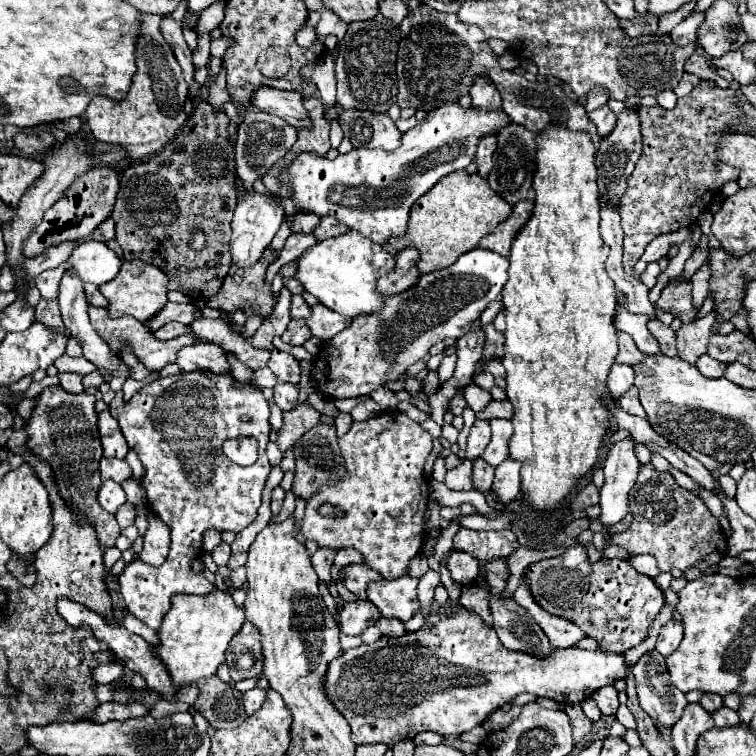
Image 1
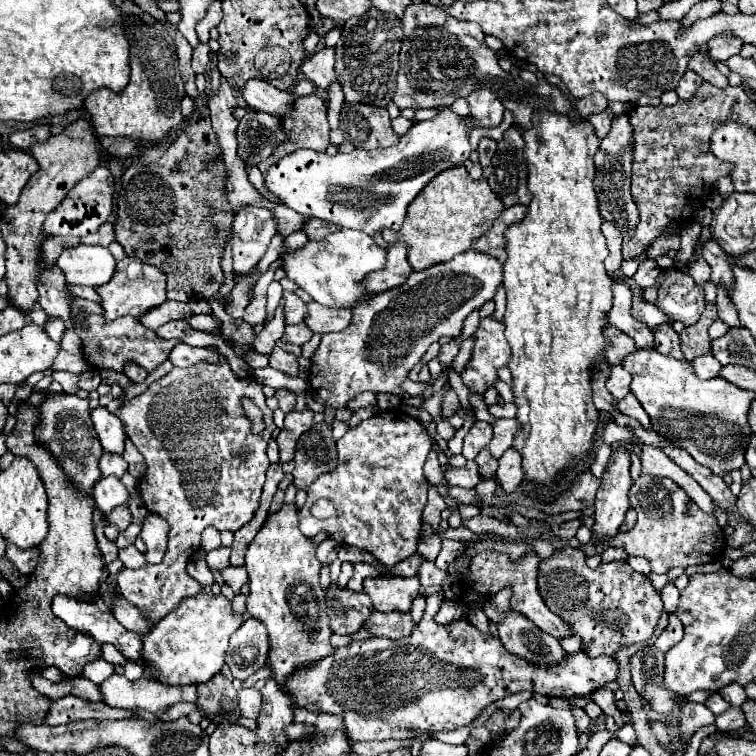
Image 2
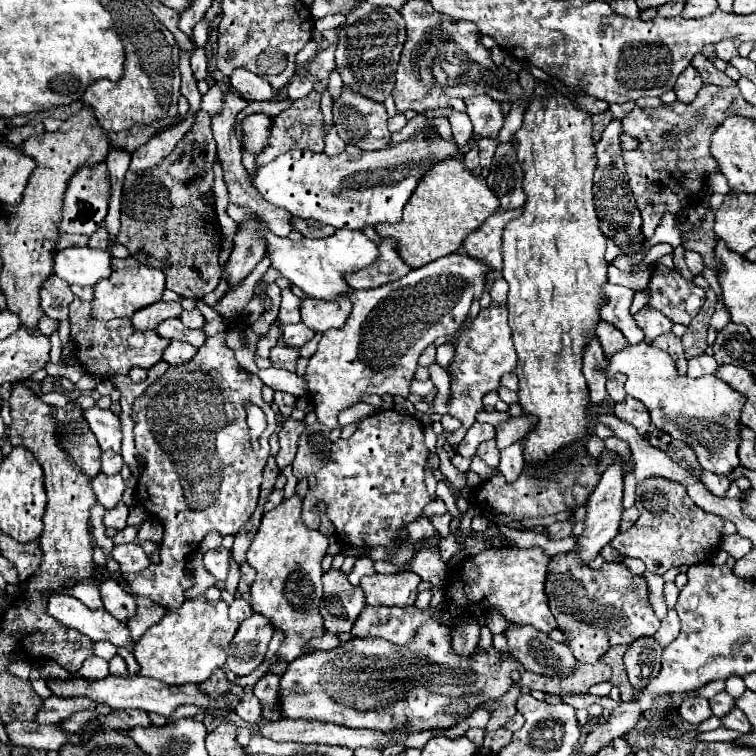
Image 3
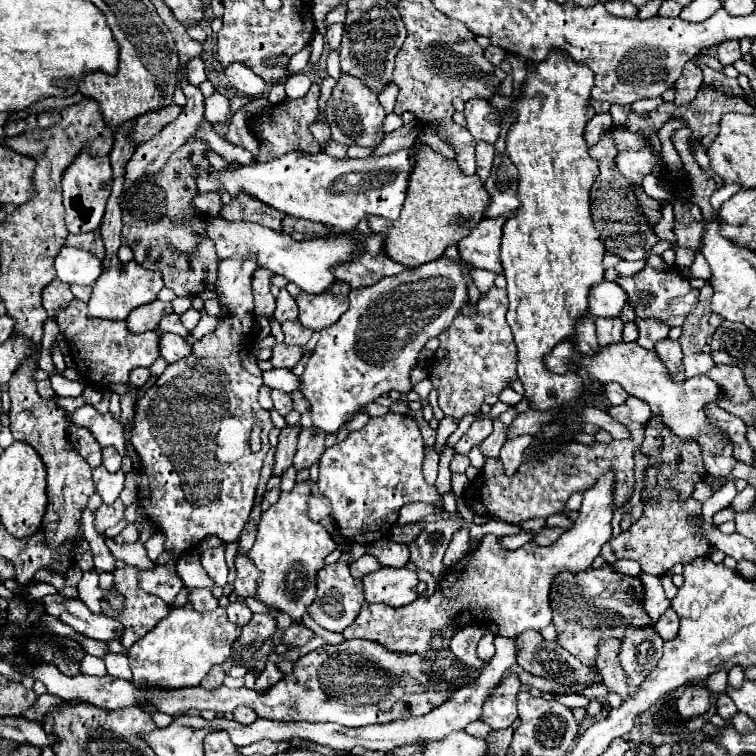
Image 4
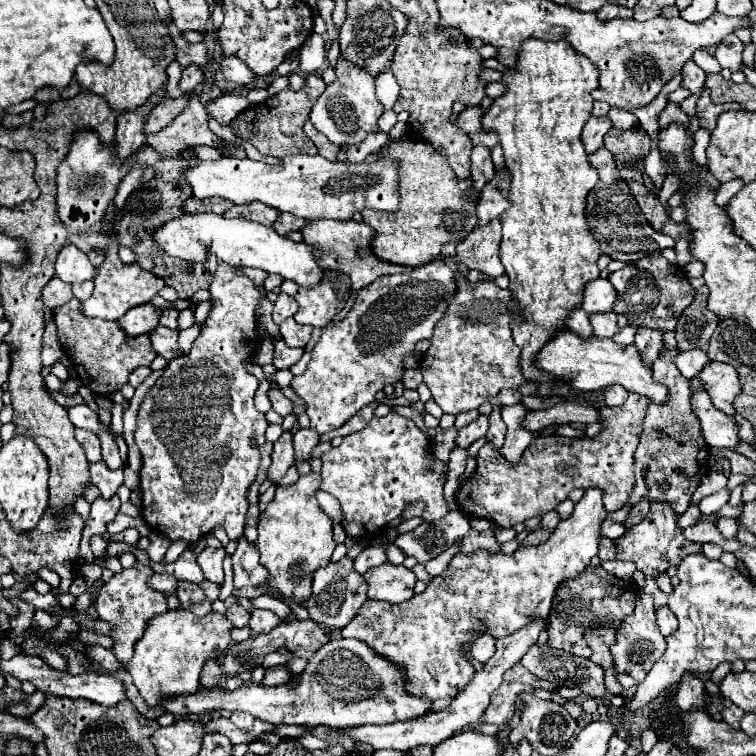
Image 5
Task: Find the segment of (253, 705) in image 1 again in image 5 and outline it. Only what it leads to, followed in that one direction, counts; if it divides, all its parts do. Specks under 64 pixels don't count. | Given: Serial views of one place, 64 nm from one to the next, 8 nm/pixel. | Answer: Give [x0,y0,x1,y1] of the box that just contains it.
[230,712,254,732]

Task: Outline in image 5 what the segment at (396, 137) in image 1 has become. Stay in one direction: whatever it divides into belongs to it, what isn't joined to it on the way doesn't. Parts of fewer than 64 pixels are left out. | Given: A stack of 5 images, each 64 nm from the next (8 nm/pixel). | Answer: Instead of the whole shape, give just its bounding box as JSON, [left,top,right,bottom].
[310,54,384,144]

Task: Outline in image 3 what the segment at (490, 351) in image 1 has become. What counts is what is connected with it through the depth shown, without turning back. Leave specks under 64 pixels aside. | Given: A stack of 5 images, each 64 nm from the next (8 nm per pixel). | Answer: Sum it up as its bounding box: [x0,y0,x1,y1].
[446,302,516,448]

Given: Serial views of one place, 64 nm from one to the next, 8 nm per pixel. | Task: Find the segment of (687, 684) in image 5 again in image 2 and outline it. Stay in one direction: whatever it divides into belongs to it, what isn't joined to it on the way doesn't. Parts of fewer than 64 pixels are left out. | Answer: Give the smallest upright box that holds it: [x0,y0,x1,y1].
[678,702,714,742]

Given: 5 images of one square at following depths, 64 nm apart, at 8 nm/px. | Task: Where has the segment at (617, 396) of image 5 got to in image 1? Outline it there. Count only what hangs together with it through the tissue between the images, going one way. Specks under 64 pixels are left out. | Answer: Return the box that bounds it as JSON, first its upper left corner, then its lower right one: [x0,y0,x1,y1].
[608,364,634,400]

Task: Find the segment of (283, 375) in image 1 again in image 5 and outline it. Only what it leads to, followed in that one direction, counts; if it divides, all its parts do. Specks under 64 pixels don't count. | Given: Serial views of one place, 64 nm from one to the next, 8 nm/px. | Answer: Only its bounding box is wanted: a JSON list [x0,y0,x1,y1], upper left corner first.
[274,340,304,368]

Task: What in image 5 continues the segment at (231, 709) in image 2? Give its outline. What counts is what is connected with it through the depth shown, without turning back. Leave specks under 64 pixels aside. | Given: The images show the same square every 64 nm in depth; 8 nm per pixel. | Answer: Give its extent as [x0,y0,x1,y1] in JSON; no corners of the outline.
[200,660,222,688]

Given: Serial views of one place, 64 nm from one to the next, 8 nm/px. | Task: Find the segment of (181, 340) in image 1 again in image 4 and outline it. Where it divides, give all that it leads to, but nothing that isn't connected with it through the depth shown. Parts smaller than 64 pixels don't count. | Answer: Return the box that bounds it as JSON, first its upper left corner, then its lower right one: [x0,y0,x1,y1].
[56,300,160,384]

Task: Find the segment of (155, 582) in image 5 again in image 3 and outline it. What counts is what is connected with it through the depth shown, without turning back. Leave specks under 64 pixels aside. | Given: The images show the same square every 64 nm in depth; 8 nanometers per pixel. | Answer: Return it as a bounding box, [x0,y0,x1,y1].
[124,222,276,610]

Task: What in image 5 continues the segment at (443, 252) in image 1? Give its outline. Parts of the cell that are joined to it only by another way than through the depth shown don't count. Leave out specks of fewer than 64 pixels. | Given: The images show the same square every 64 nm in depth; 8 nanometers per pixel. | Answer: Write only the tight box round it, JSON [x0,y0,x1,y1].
[362,140,476,266]

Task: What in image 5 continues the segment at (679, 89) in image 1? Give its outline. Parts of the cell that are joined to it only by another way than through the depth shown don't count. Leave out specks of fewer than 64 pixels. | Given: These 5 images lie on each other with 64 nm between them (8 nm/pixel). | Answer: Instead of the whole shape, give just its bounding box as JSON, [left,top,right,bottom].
[658,60,706,128]

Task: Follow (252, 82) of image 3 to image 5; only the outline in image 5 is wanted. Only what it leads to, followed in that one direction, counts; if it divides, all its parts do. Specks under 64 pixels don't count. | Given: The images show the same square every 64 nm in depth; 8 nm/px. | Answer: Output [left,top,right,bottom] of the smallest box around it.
[220,54,256,86]

